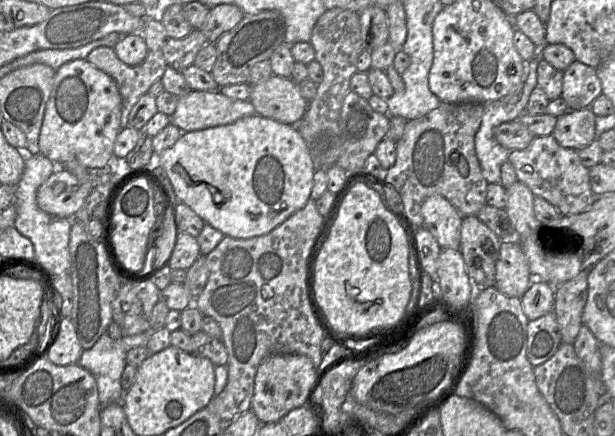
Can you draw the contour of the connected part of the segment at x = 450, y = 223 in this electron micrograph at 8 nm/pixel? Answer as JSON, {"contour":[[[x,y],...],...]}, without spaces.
{"contour":[[[439,194],[427,197],[421,206],[423,227],[437,240],[441,249],[460,250],[460,229],[463,216]]]}

